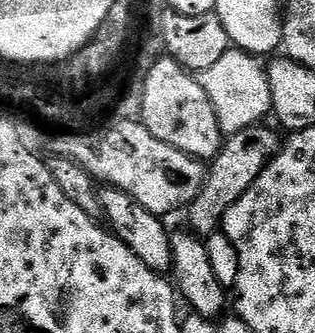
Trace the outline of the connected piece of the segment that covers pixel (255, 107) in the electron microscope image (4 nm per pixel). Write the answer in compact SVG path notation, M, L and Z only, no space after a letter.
M231 49L223 53L223 57L219 57L219 62L211 65L211 69L200 72L199 81L203 85L203 93L207 93L215 109L222 136L228 137L248 127L258 126L264 120L261 118L273 110L266 64L247 51Z

